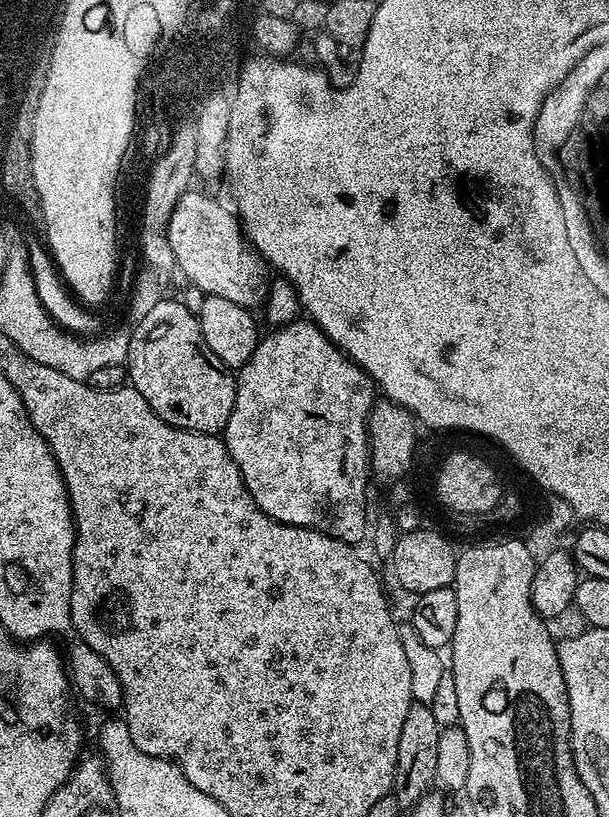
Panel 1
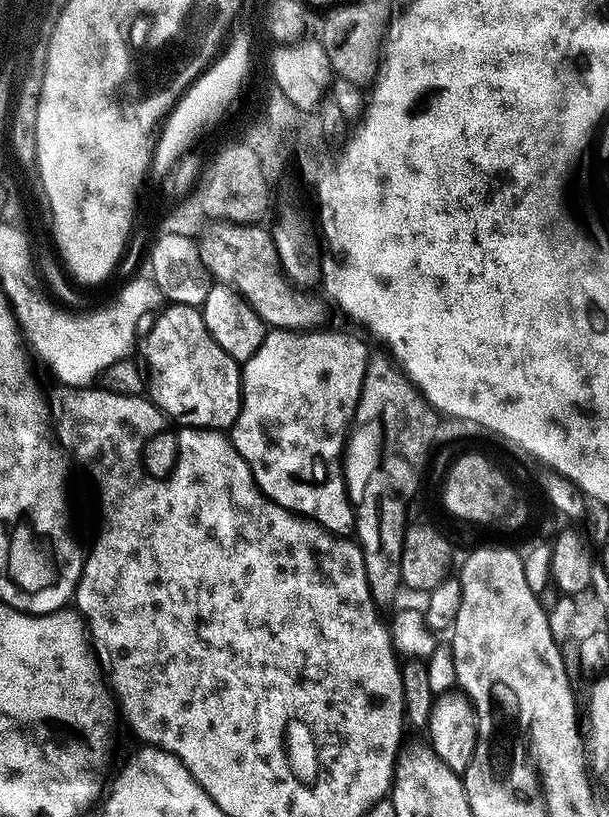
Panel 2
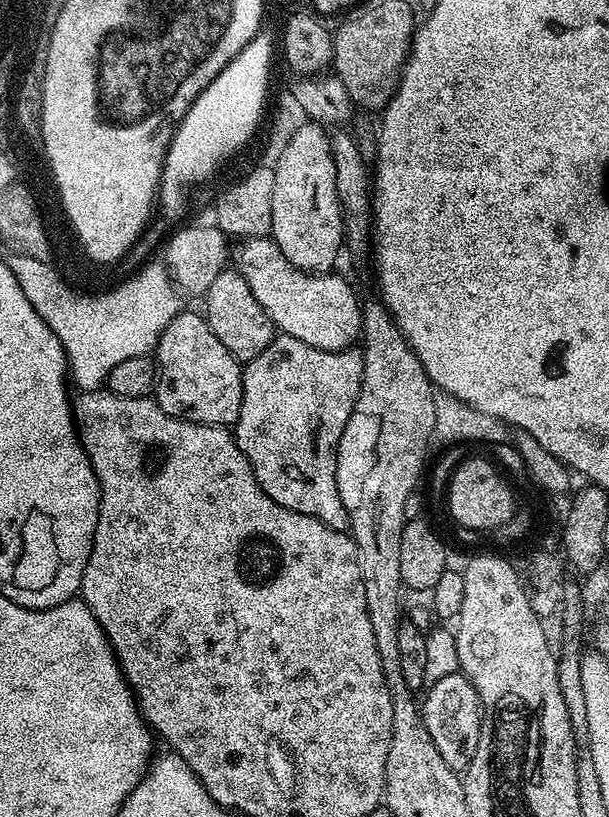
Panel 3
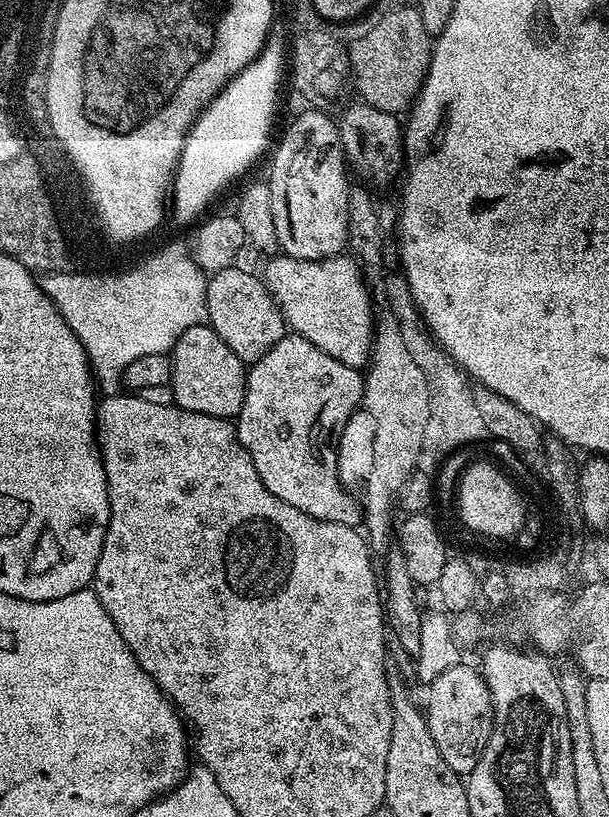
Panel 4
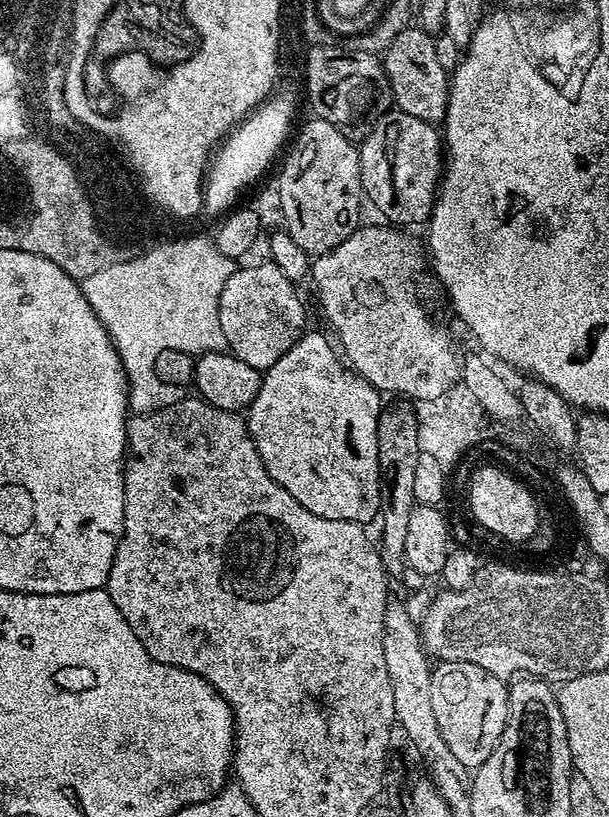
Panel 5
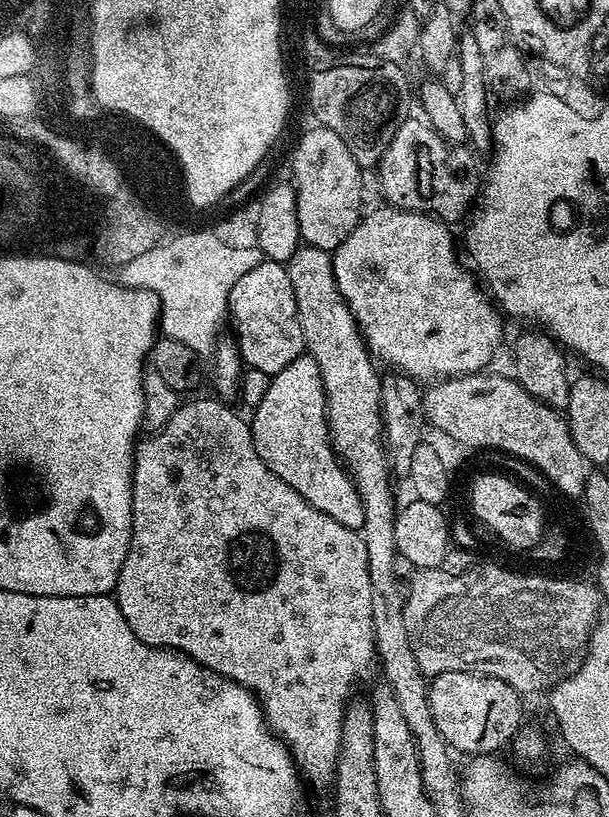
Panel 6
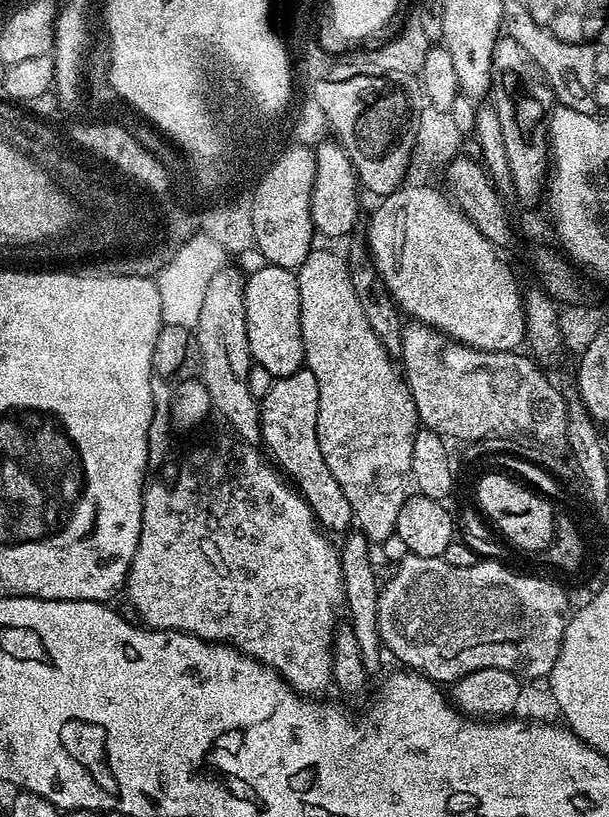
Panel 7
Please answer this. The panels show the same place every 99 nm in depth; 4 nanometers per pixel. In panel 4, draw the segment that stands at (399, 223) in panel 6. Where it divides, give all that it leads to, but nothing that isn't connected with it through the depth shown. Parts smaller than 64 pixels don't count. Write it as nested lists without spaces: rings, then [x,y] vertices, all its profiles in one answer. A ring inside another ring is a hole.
[[[277,254],[267,261],[262,279],[276,300],[285,325],[346,366],[363,369],[370,359],[374,335],[374,307],[360,265],[351,255],[329,260],[299,260]]]

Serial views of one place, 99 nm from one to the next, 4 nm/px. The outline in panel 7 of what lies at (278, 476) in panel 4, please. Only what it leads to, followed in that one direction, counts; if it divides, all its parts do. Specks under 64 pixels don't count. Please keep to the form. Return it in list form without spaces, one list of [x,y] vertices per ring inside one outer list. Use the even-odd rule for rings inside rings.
[[[301,370],[273,379],[270,390],[264,395],[260,405],[260,435],[263,447],[266,446],[272,451],[271,459],[278,465],[279,471],[291,481],[296,491],[312,507],[312,513],[315,514],[321,529],[329,533],[344,534],[349,531],[354,520],[352,507],[350,502],[346,502],[346,494],[342,494],[342,486],[334,482],[330,466],[326,466],[322,458],[322,450],[318,446],[317,426],[318,382],[314,374]]]

